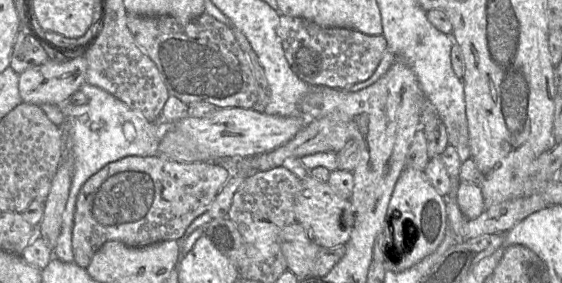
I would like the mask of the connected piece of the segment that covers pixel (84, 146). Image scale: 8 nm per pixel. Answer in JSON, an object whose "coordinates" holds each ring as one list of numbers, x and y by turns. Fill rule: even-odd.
{"coordinates":[[84,83,79,90,87,96,87,103,72,105,70,102,66,102,65,105,60,105,65,114,65,122,62,125,63,131,67,132,72,138,74,172,62,215,61,231,52,252,55,258,67,263,74,262,72,228,77,197,84,183,105,165,124,157,158,155,158,146,163,130,172,128,174,123,188,116,188,105,171,95,162,109,159,120,150,122,140,111,133,110,114,95,97,86],[126,123,132,124,136,132,135,138,131,141,125,138,124,125]]}

